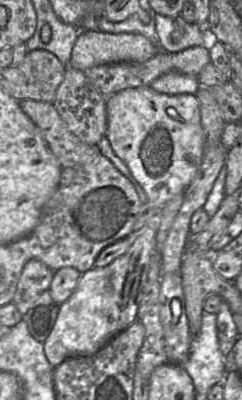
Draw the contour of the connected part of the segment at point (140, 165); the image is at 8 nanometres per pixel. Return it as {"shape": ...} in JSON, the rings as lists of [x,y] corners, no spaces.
{"shape":[[[151,86],[125,89],[112,96],[107,103],[106,138],[144,189],[148,203],[162,210],[174,196],[185,191],[200,168],[206,144],[200,102],[196,95],[166,95],[156,92]]]}

